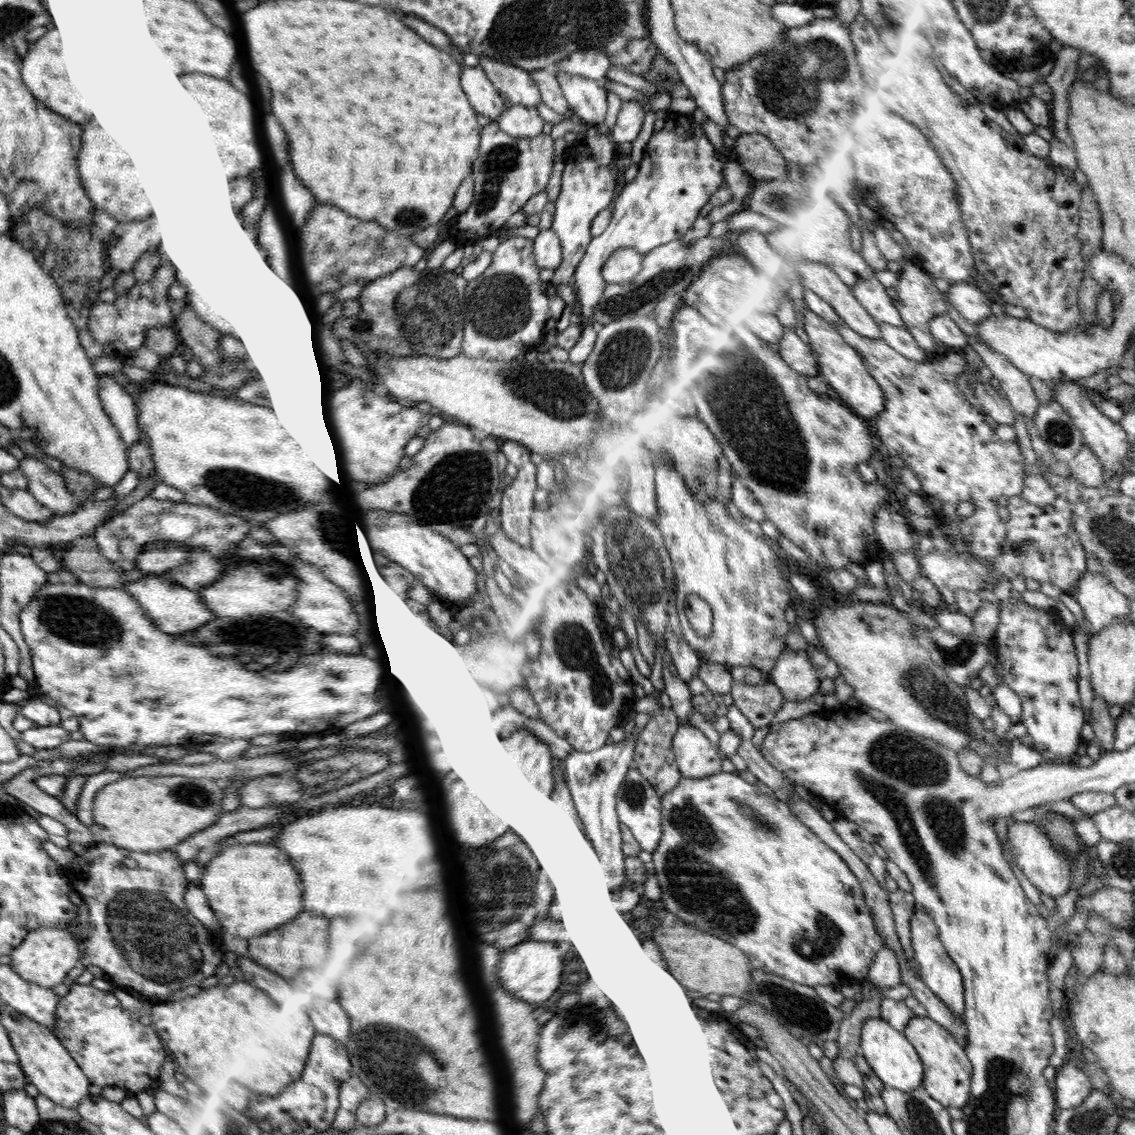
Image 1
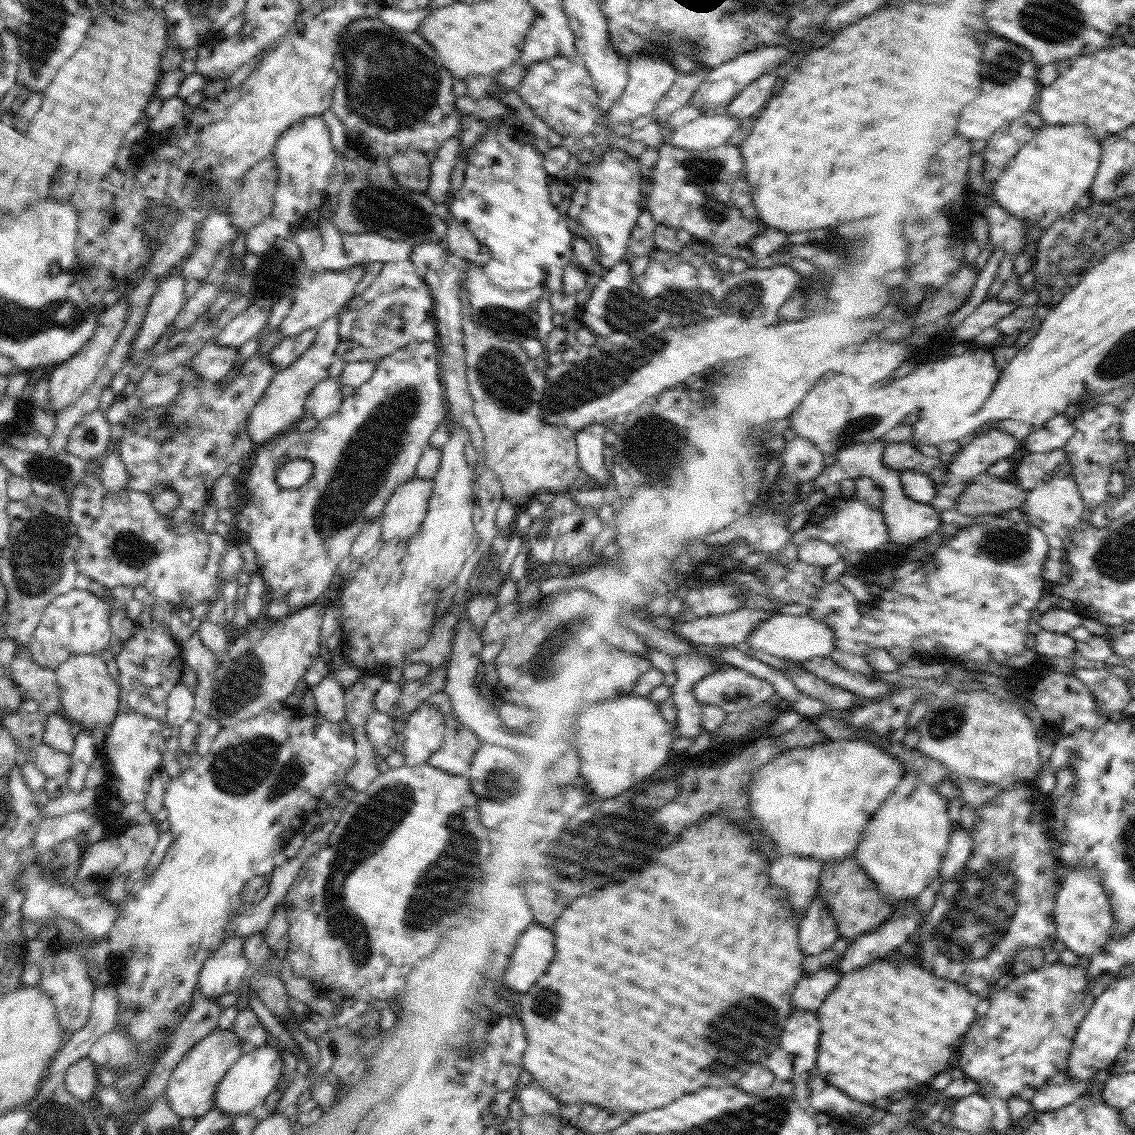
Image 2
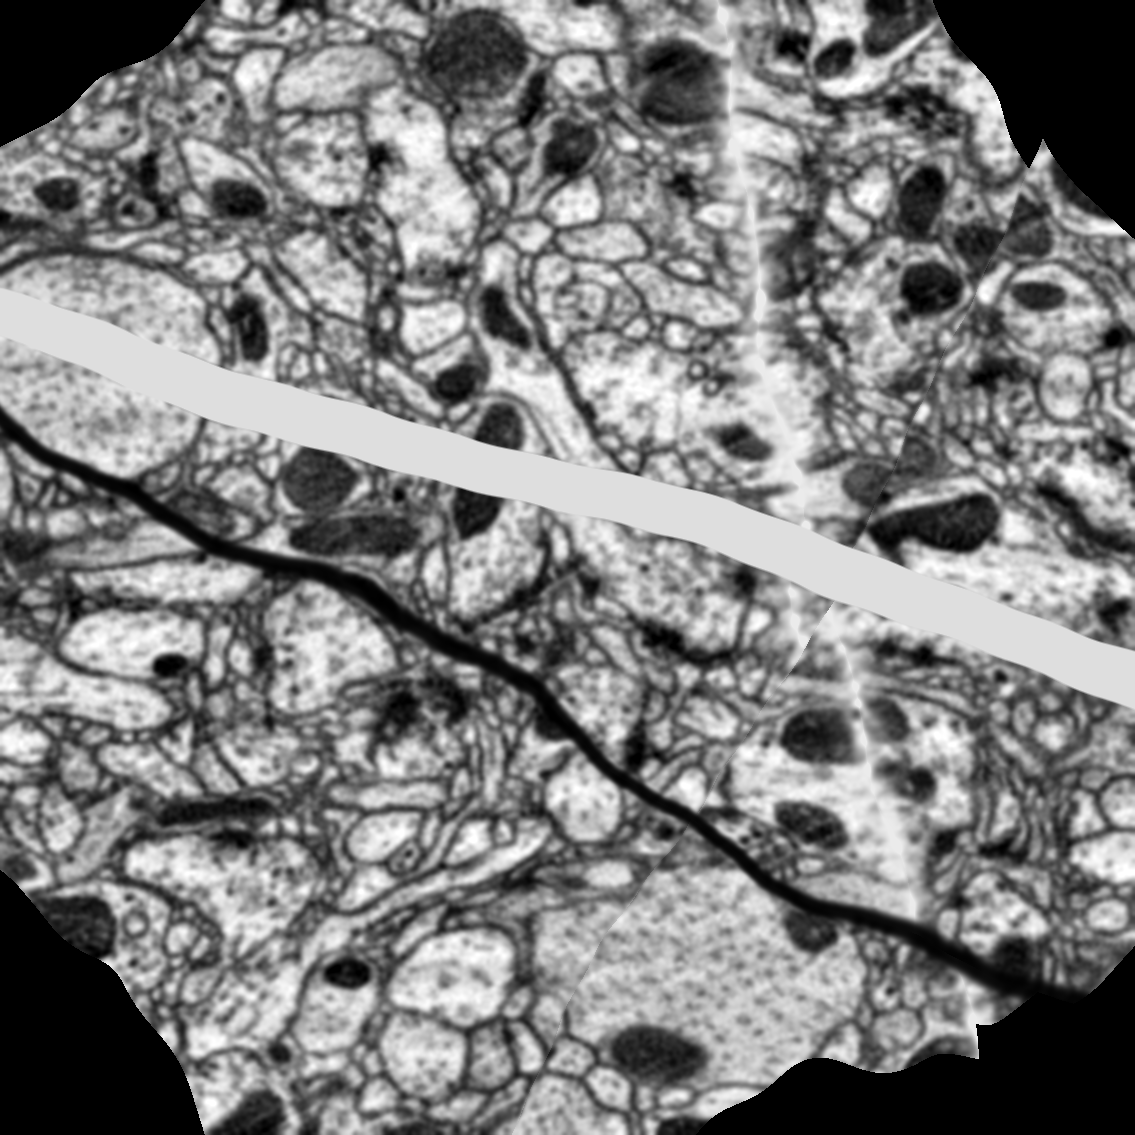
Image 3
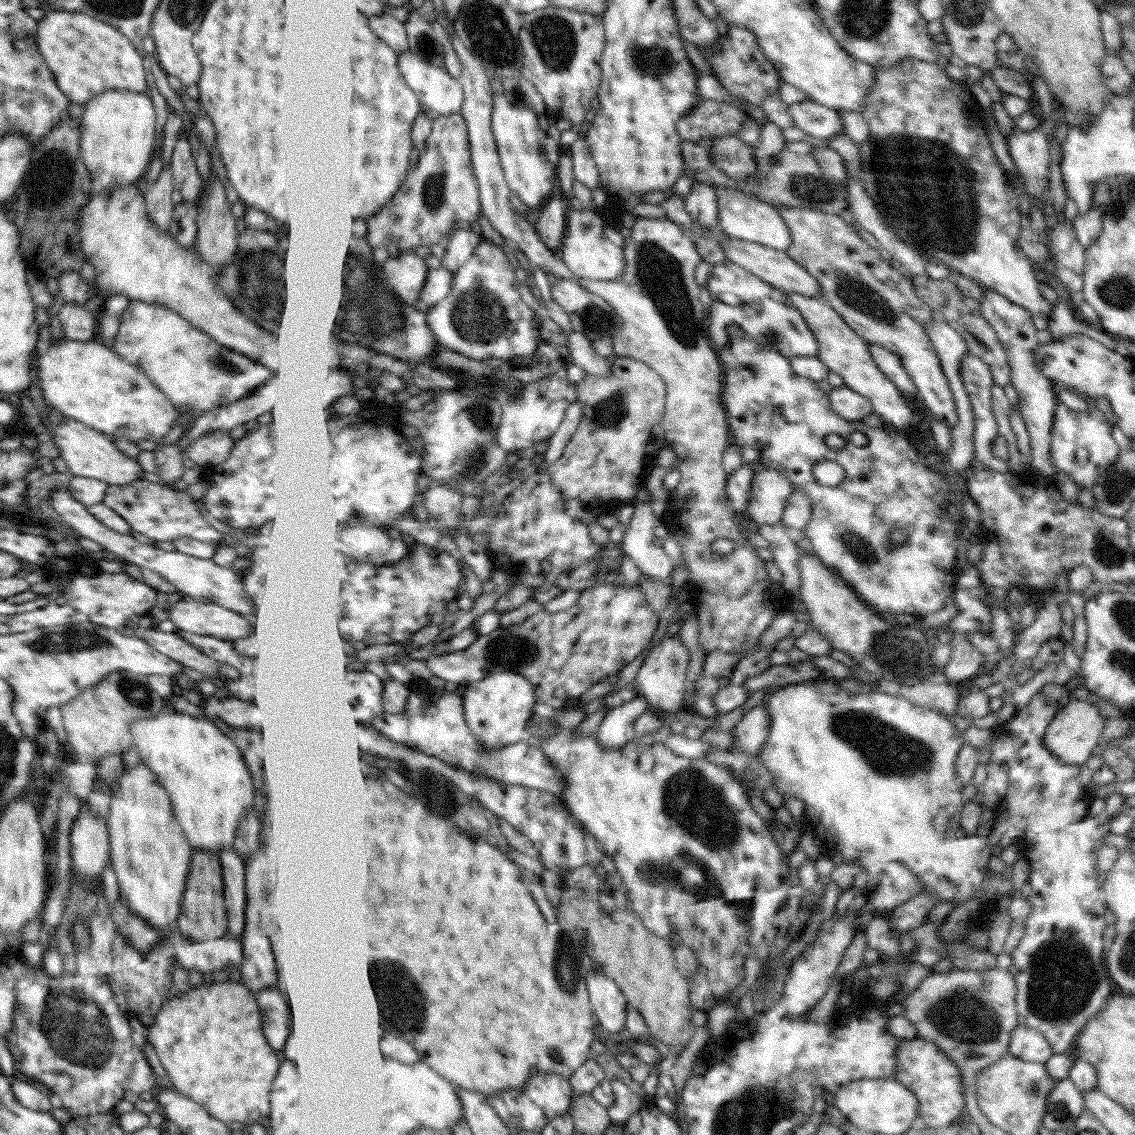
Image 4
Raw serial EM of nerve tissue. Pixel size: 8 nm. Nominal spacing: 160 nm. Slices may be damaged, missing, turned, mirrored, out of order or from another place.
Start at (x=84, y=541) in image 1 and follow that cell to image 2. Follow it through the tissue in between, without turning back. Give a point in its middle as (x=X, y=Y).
(x=988, y=495)

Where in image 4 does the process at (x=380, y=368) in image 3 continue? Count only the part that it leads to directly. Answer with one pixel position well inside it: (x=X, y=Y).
(x=581, y=352)

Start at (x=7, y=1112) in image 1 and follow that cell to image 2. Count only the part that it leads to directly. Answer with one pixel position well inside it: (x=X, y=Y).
(x=1119, y=1091)

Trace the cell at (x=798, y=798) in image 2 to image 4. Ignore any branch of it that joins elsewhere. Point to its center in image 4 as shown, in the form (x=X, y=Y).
(x=206, y=775)

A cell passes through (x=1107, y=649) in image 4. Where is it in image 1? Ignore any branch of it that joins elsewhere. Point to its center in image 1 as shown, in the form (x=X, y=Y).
(x=1103, y=605)

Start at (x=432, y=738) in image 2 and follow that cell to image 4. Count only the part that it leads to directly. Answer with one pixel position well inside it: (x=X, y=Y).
(x=663, y=672)

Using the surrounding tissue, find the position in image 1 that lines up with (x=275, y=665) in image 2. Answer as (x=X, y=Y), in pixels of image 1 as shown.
(x=867, y=660)

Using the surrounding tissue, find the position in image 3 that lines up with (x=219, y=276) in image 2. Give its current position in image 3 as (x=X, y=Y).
(x=691, y=160)

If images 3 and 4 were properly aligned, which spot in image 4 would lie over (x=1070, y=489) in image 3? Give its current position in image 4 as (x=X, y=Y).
(x=1016, y=799)

